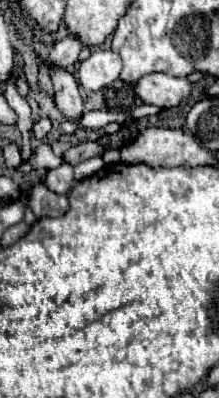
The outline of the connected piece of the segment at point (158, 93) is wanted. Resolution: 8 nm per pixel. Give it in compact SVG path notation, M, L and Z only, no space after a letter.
M150 73L132 83L132 89L148 105L174 107L190 95L192 83L188 79L176 79L166 73Z

